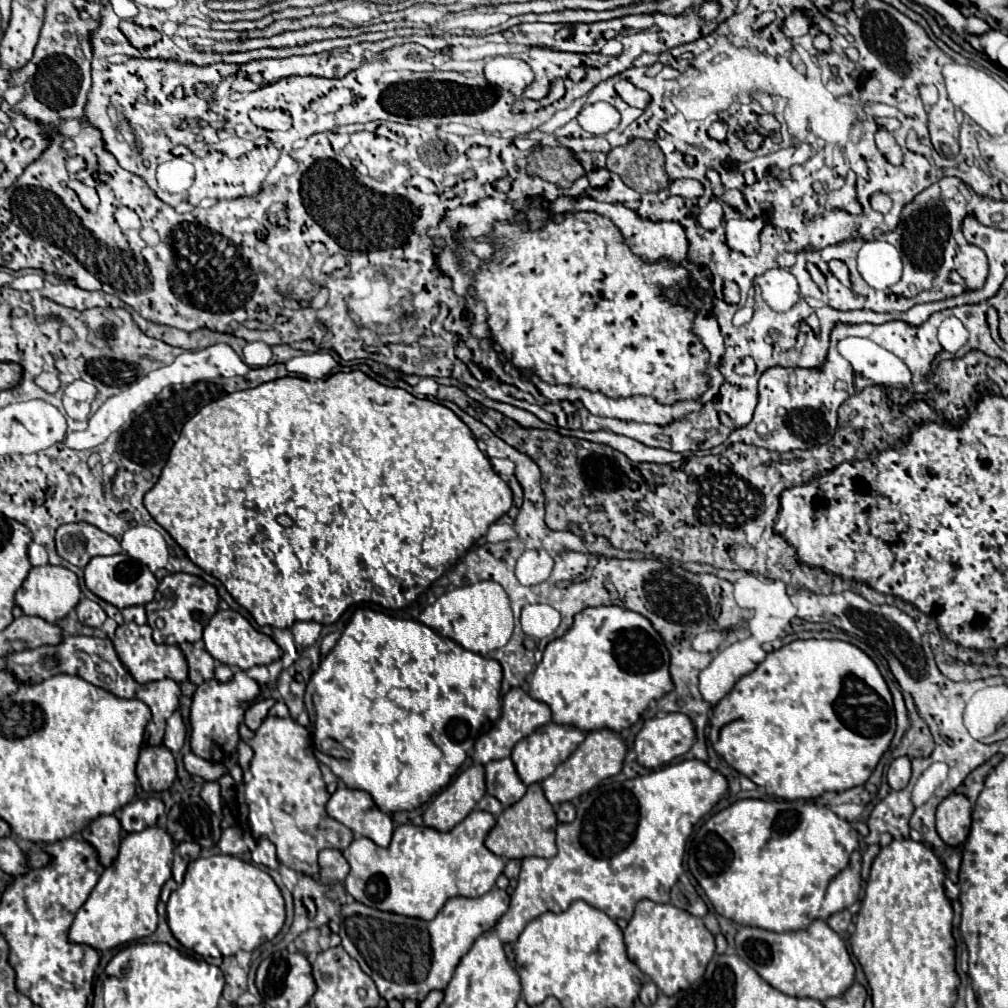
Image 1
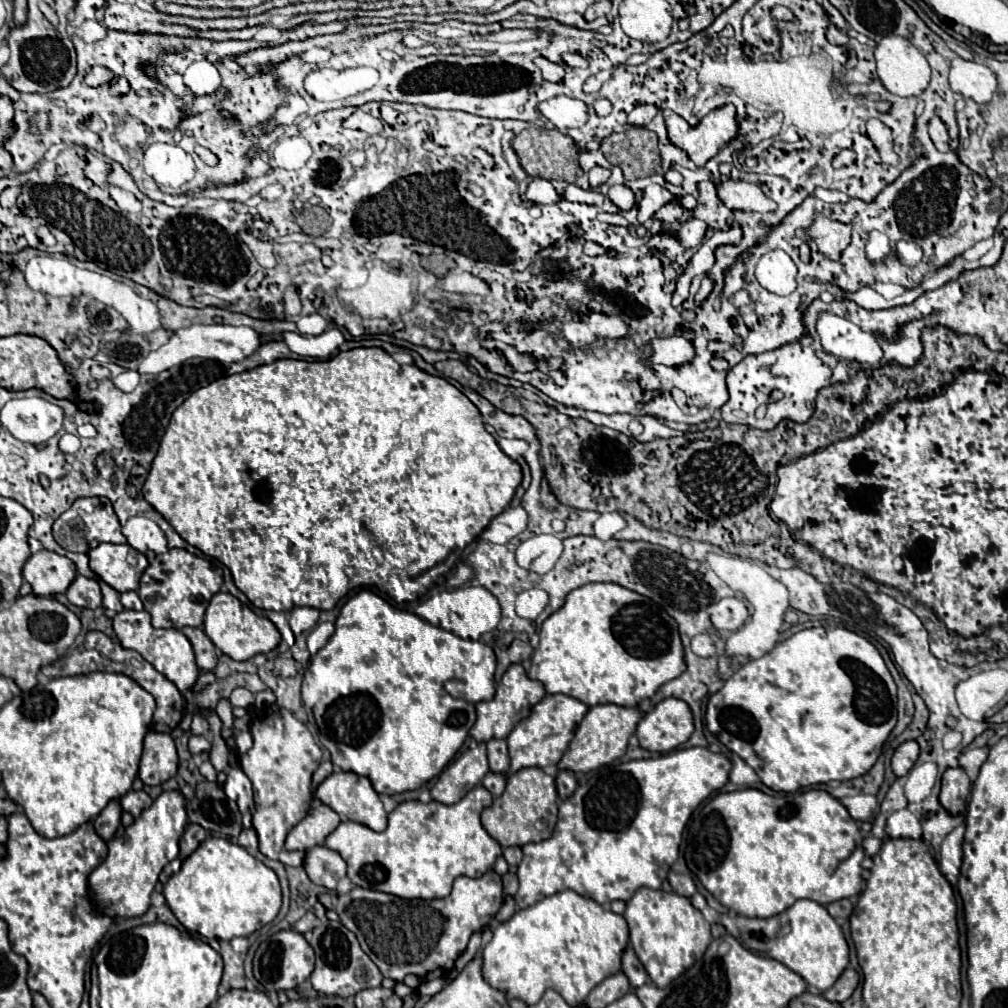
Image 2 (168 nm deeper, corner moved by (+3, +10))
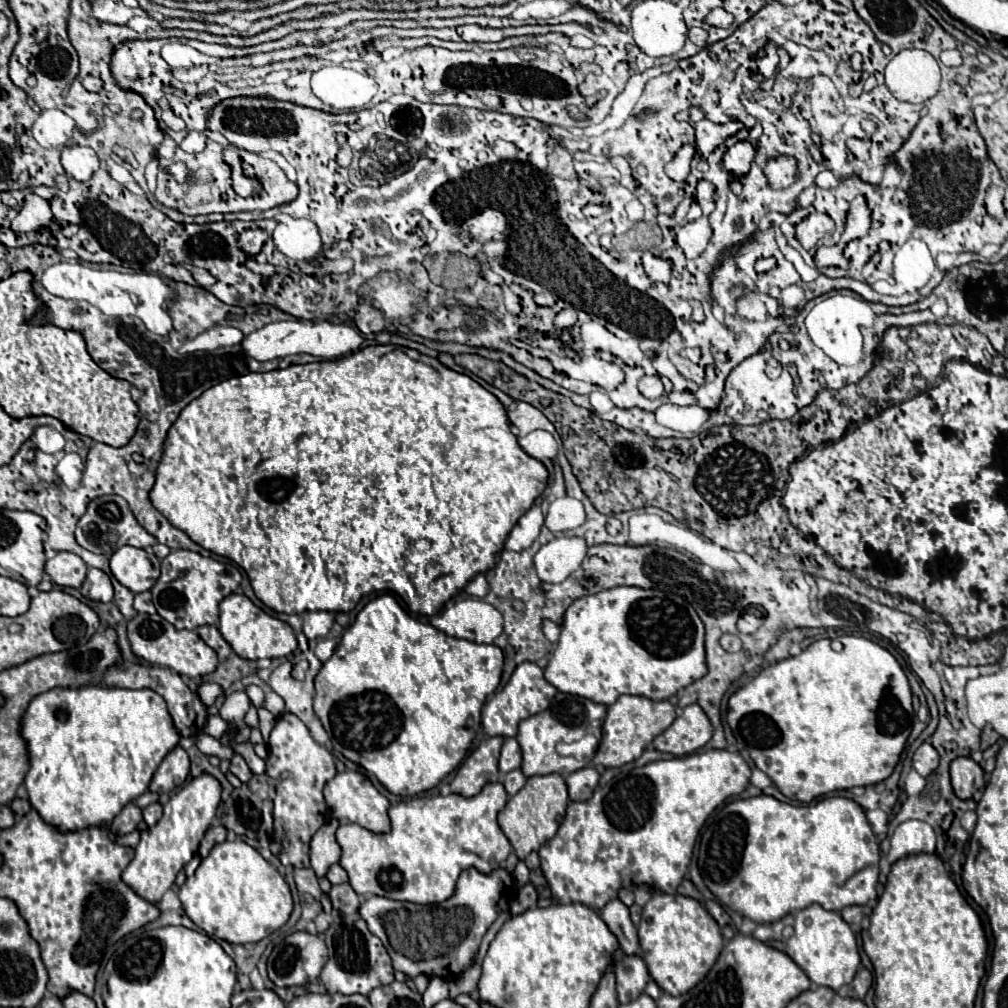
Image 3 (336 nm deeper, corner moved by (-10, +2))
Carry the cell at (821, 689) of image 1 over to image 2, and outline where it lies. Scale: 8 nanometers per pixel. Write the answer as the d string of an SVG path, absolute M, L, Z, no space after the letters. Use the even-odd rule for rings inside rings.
M807 628L769 654L751 660L725 680L725 686L707 702L707 728L739 754L775 792L797 792L831 780L863 776L877 762L885 740L897 722L897 686L879 650L847 628Z

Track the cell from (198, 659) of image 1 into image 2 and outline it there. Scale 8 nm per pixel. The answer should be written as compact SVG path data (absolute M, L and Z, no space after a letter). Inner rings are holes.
M183 628L181 630L193 644L195 650L195 658L197 658L197 666L203 670L213 670L217 664L217 656L215 656L215 646L209 640L209 636L203 632L203 628Z

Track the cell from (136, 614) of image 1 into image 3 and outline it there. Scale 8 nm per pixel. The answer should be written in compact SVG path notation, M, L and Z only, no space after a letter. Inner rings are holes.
M150 592L138 594L138 596L134 598L134 608L136 608L138 612L148 612L148 614L152 614L152 612L154 612L154 604L152 604Z

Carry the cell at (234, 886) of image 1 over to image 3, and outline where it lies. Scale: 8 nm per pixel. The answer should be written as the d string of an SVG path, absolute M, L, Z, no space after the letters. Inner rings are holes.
M246 842L216 844L194 876L182 884L178 896L186 916L198 928L230 944L260 942L284 926L292 914L288 882Z

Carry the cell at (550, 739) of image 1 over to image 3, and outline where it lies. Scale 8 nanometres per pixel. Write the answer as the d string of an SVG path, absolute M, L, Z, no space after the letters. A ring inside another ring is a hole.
M558 692L550 700L550 706L544 712L534 714L534 716L520 722L516 740L520 742L522 756L524 756L524 762L522 762L524 776L530 778L530 776L544 776L544 774L556 772L556 766L560 760L560 754L556 752L556 744L558 742L574 742L574 740L582 738L584 734L598 736L600 726L604 722L604 716L606 716L606 706L594 704L592 700L586 700L586 698Z

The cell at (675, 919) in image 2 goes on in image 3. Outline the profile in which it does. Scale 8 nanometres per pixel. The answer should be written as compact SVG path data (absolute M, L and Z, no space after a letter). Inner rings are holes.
M654 894L642 910L638 926L642 958L654 982L672 996L682 996L714 966L722 950L722 932L706 908L682 894Z

